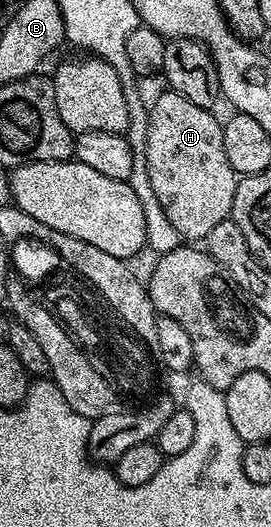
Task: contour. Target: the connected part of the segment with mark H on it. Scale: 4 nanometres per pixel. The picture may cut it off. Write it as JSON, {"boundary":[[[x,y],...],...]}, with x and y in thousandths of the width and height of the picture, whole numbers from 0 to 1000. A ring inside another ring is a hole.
{"boundary":[[[605,173],[546,201],[542,271],[531,300],[557,362],[631,416],[631,431],[697,461],[768,452],[804,423],[849,417],[882,330],[838,309],[823,287],[819,231],[797,213],[675,188],[675,180]]]}

